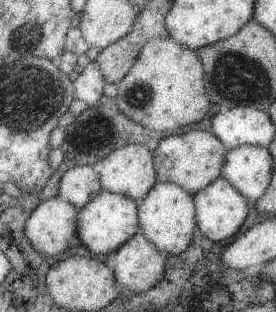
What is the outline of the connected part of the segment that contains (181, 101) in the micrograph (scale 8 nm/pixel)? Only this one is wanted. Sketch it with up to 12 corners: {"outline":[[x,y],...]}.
{"outline":[[146,43],[116,83],[119,108],[171,132],[212,107],[199,52]]}

